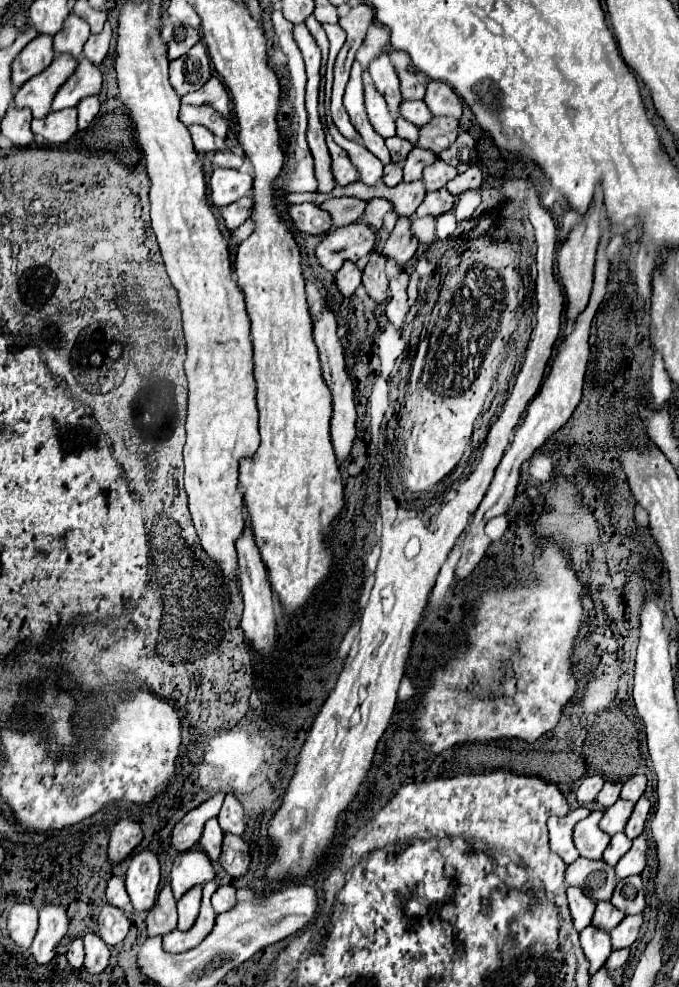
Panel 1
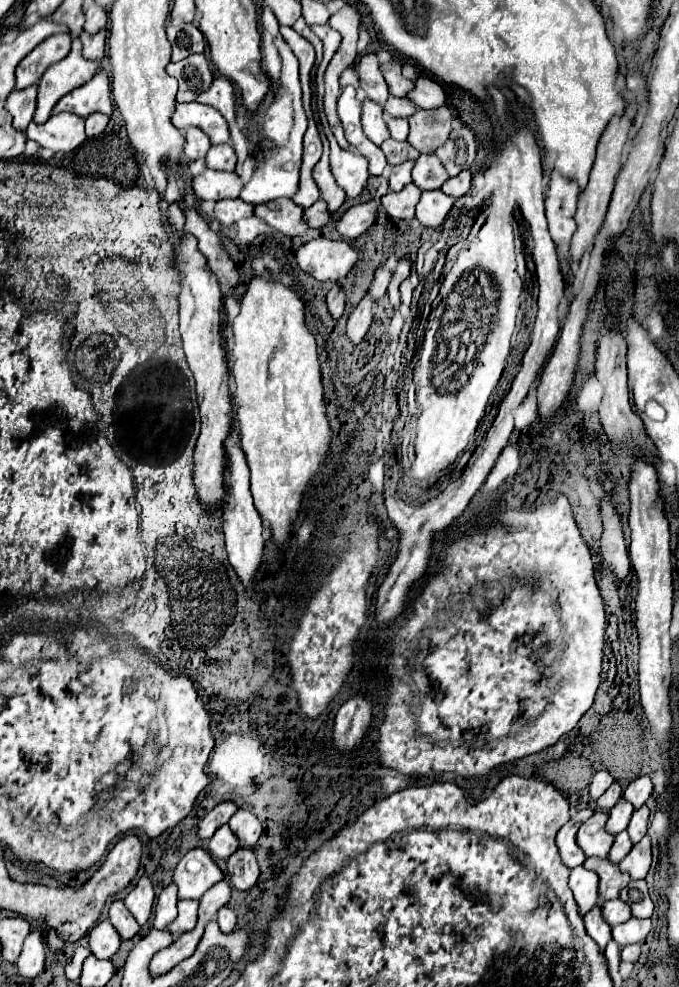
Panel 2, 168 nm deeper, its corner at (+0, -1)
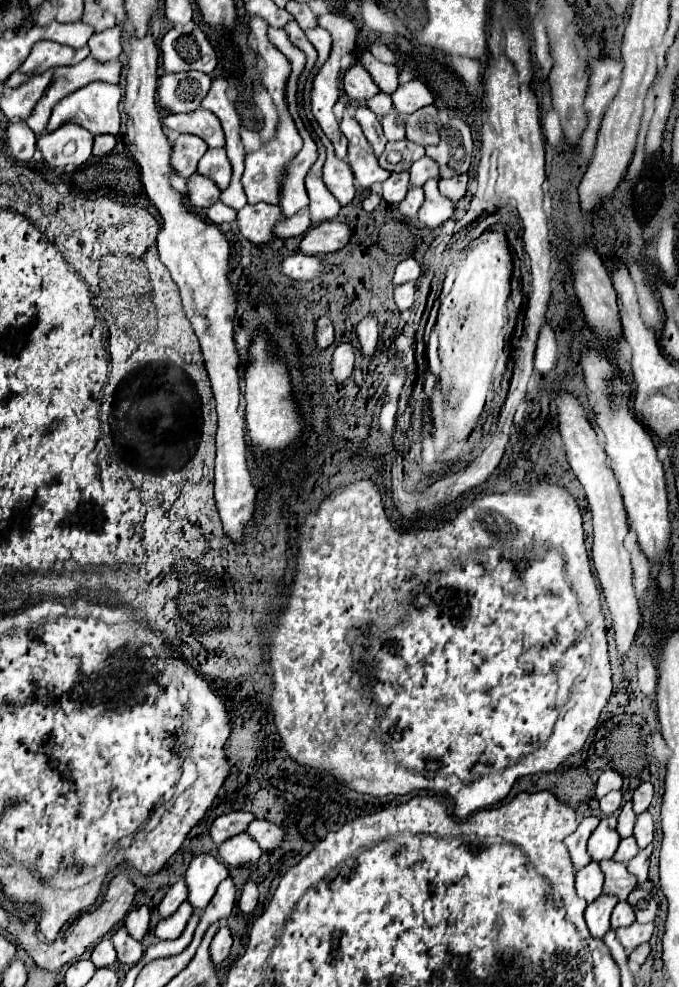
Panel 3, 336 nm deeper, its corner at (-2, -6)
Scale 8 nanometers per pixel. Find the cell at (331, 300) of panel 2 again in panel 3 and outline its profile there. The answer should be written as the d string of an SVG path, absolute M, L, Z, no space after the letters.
M323 316L317 320L317 328L315 328L315 342L319 348L327 348L333 342L333 322Z

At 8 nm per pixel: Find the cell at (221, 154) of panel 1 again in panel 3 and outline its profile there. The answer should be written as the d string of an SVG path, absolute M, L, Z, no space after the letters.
M223 148L207 150L205 156L199 160L197 172L201 176L211 178L219 190L225 190L229 186L229 178L231 178L231 164L225 156L225 150Z

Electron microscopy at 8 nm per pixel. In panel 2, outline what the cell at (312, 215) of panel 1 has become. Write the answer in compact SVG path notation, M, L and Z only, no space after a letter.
M275 199L269 203L255 205L255 215L259 215L273 229L277 229L289 237L303 235L309 229L307 221L303 221L303 213L305 213L305 209L295 205L291 199Z

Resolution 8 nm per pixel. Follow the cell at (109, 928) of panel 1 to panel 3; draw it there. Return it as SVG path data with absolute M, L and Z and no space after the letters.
M103 938L103 940L93 948L91 962L93 962L97 968L107 968L107 966L111 966L115 960L117 960L117 956L115 956L115 950L113 950L111 940L109 940L109 938Z

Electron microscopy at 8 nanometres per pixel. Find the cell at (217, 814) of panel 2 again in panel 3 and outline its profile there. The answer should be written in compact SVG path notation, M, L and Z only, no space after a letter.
M243 810L223 814L211 824L211 838L215 840L215 844L223 844L225 840L245 832L249 822L253 822L253 820L255 820L255 816L251 812L243 812Z

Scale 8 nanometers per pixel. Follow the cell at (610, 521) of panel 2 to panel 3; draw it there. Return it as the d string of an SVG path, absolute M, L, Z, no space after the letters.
M561 394L555 398L557 404L557 424L559 424L559 434L565 446L565 456L567 462L575 474L575 478L581 482L587 500L589 500L589 510L593 516L593 548L591 548L591 558L593 566L599 578L601 592L605 596L605 604L611 612L611 628L615 634L615 644L619 658L625 660L629 650L633 648L633 642L639 632L639 622L641 622L641 612L639 604L635 598L635 588L633 588L633 570L631 570L631 554L625 548L625 536L629 532L627 528L627 512L623 508L623 498L617 486L617 480L613 476L613 470L607 462L607 454L603 450L603 444L599 442L595 430L587 422L585 410L581 402L571 396L571 394Z

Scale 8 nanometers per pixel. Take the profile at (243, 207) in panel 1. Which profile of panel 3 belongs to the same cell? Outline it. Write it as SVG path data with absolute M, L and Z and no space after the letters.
M215 202L213 206L207 208L207 218L213 222L213 224L223 224L223 222L233 222L237 218L237 212L221 202Z

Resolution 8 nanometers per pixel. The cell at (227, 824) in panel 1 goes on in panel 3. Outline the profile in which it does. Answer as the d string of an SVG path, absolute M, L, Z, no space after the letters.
M267 820L251 822L247 832L261 846L263 852L271 852L275 848L281 848L281 844L285 840L285 830L273 822L267 822Z

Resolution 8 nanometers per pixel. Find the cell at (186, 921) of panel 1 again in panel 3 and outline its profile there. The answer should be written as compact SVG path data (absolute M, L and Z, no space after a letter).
M183 902L175 914L171 914L169 918L161 918L157 922L157 926L153 928L153 934L159 938L159 940L175 940L181 936L185 924L189 922L193 914L193 906L189 906L189 902Z

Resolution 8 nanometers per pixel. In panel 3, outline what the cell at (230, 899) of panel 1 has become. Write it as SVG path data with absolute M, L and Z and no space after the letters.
M223 922L221 928L219 928L219 932L215 934L215 938L213 938L213 942L211 942L211 948L209 948L209 954L211 954L211 962L213 962L213 966L219 966L219 964L229 956L231 944L233 944L231 932L229 932L229 928L227 928L225 922Z

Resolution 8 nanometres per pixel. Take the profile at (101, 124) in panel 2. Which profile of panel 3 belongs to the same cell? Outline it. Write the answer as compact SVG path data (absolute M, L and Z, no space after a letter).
M101 134L101 136L95 136L95 144L93 144L93 156L105 156L109 154L117 144L117 138L111 136L111 134Z

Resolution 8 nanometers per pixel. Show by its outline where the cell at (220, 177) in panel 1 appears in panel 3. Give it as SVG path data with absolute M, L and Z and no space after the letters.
M193 174L187 180L187 202L195 208L209 208L213 202L219 200L221 190L205 176Z

